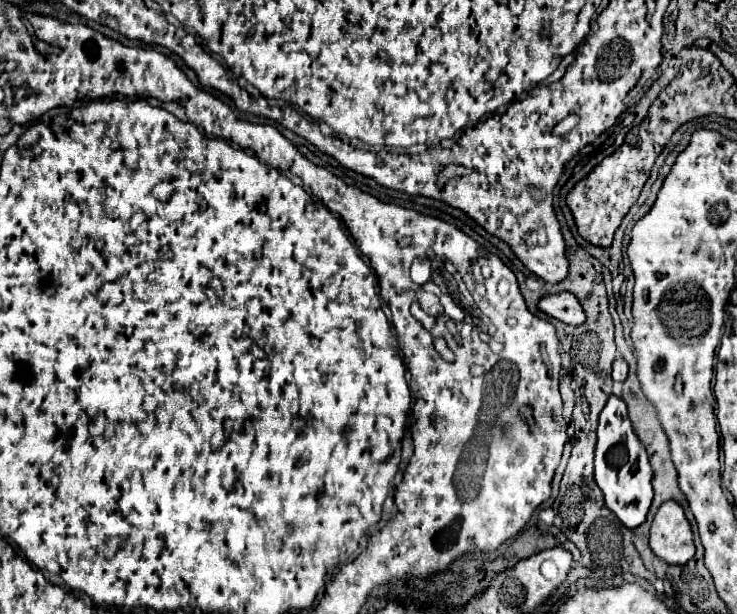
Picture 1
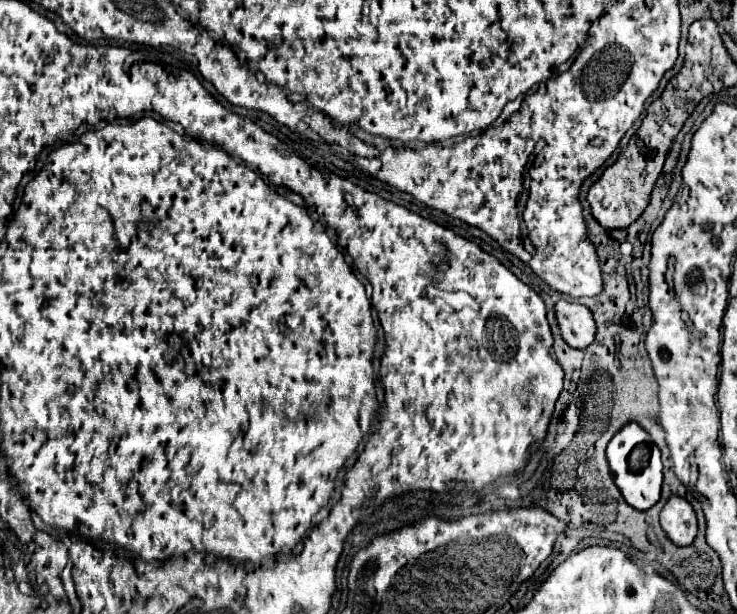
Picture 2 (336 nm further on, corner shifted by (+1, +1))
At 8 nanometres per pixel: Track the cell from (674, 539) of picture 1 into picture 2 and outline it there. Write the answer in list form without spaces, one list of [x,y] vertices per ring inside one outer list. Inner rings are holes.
[[[672,496],[666,502],[660,512],[660,524],[668,538],[678,546],[688,546],[698,532],[694,508],[682,496]]]

